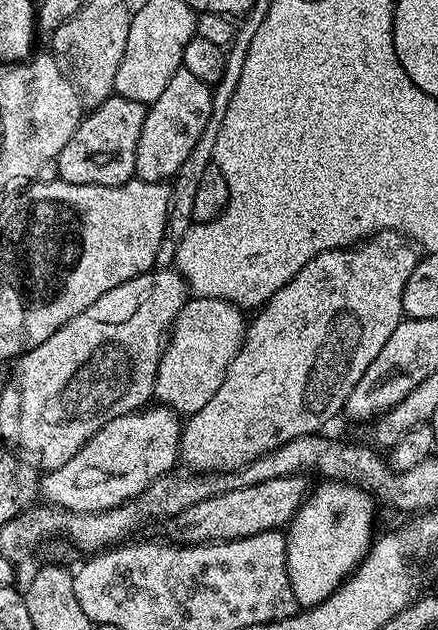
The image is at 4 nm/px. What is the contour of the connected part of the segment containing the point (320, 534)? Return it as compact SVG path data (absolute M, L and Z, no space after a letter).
M326 479L309 490L302 506L294 512L286 533L286 566L288 579L299 606L319 605L332 596L338 586L358 568L363 557L370 552L374 533L374 501L358 483L347 483L342 479Z

